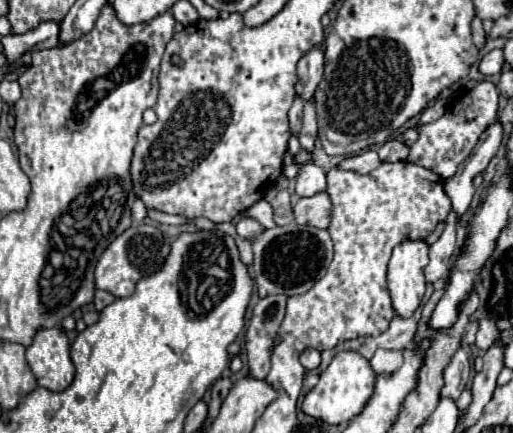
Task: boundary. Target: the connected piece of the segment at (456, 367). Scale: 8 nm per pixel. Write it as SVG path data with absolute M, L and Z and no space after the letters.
M459 349L451 361L447 363L447 367L443 369L443 387L441 387L441 397L449 397L449 399L459 399L461 391L467 387L469 381L469 373L471 373L471 361L469 361L469 353L465 349Z

